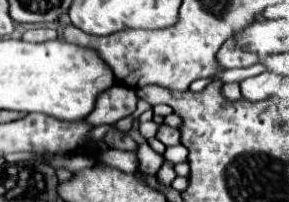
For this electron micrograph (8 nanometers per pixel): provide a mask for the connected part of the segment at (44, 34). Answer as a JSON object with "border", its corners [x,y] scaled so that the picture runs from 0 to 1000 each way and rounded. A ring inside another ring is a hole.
{"border":[[[111,139],[97,158],[83,158],[76,178],[90,208],[166,208],[194,188],[194,149],[180,139]]]}

